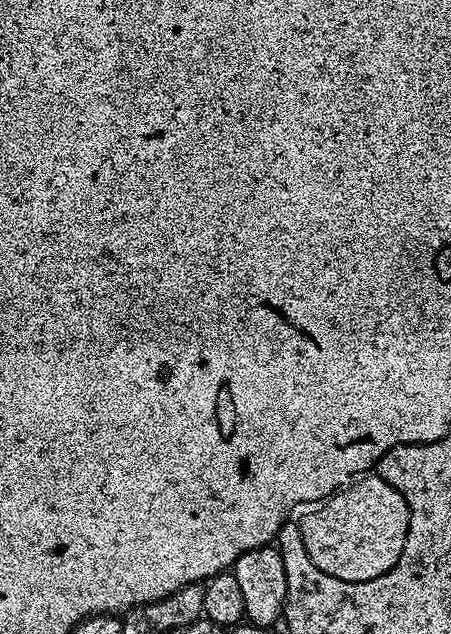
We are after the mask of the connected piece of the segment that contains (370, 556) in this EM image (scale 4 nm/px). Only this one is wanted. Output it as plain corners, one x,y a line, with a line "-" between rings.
369,473
334,492
298,520
300,536
312,564
348,583
374,580
389,572
402,556
410,523
403,495
376,473

